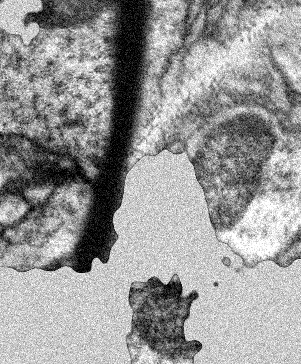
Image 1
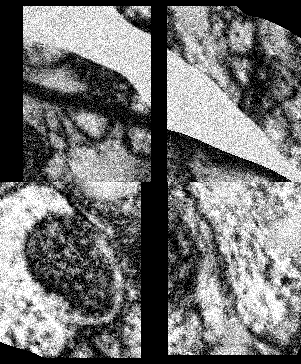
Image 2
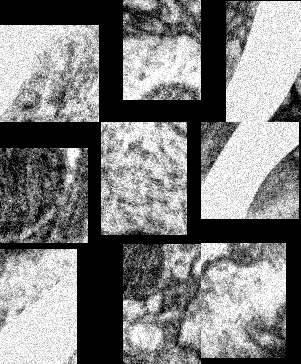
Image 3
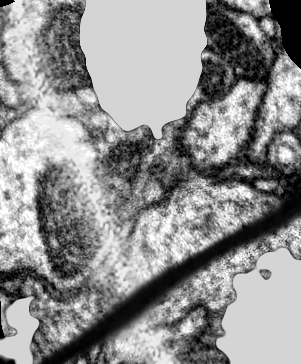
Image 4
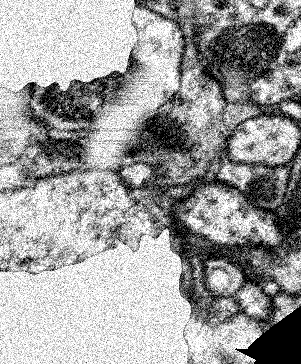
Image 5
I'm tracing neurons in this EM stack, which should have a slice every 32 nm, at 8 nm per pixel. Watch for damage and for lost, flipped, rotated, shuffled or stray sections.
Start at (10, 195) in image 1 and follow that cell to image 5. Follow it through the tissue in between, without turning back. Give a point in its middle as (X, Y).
(251, 297)

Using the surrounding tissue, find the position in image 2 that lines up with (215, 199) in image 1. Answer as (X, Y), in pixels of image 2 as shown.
(56, 244)

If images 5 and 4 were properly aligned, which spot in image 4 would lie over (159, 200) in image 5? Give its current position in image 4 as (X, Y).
(185, 176)

